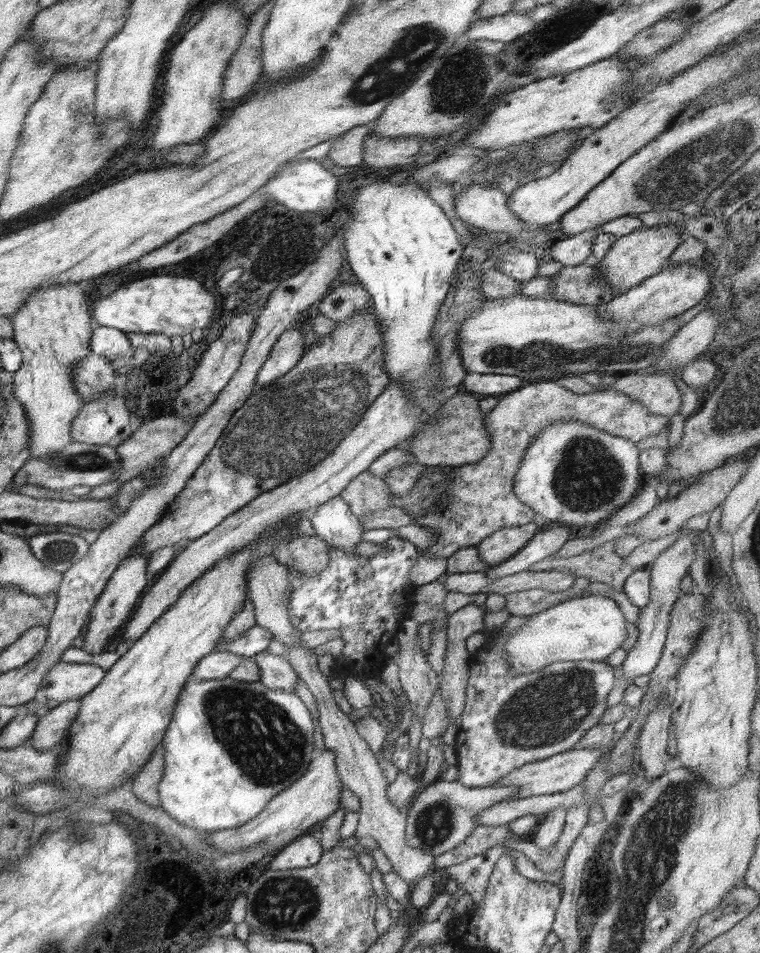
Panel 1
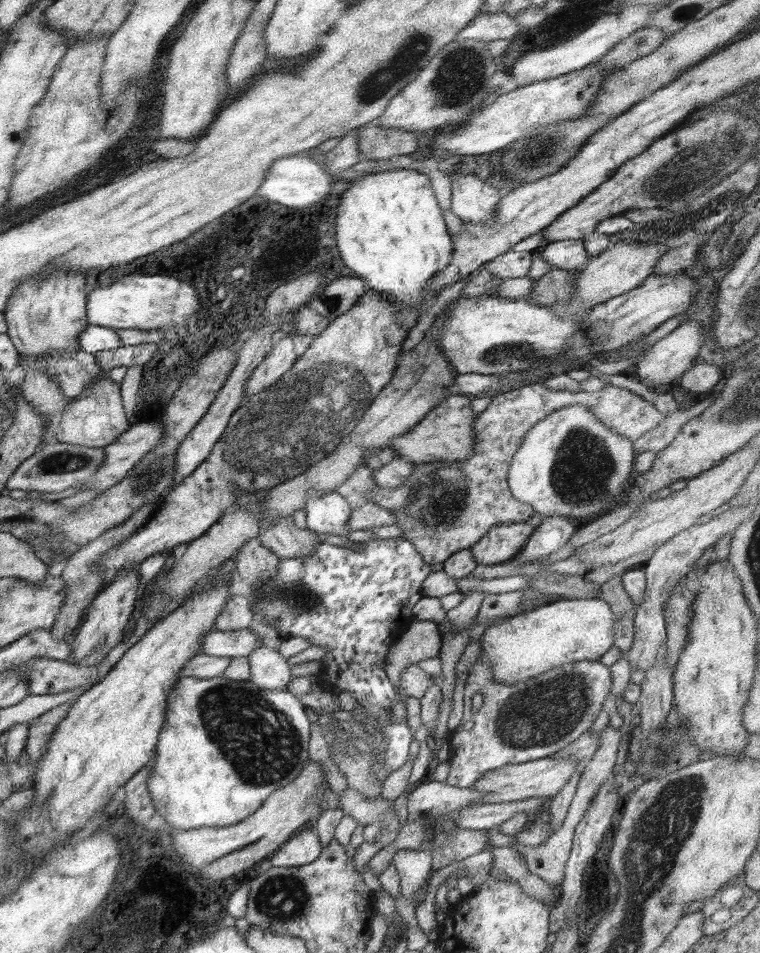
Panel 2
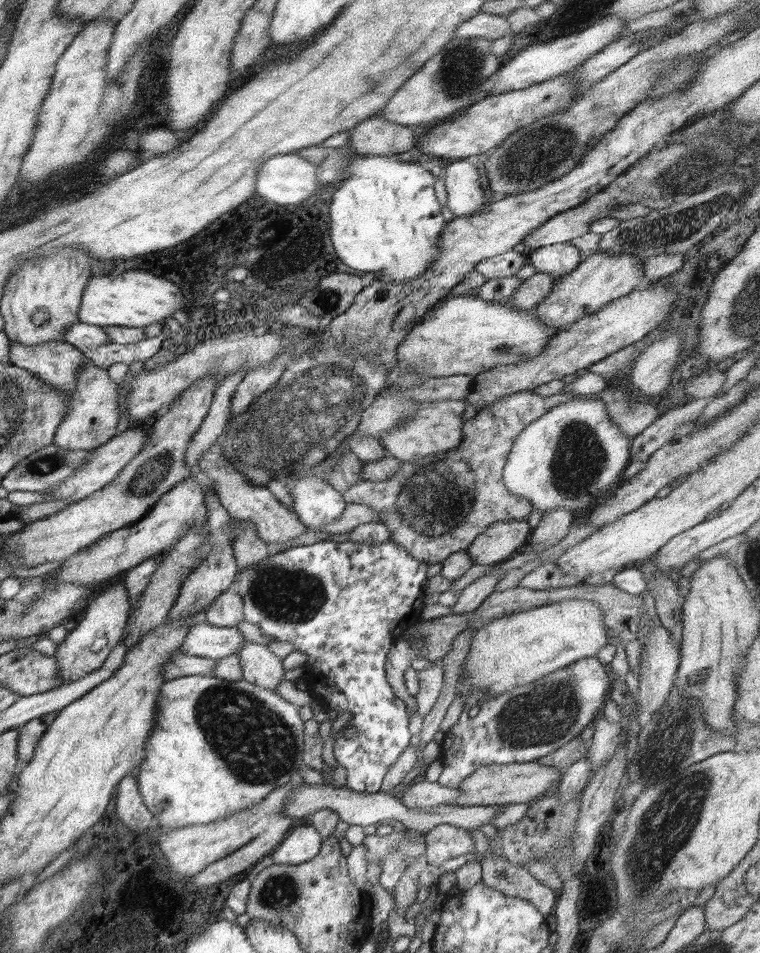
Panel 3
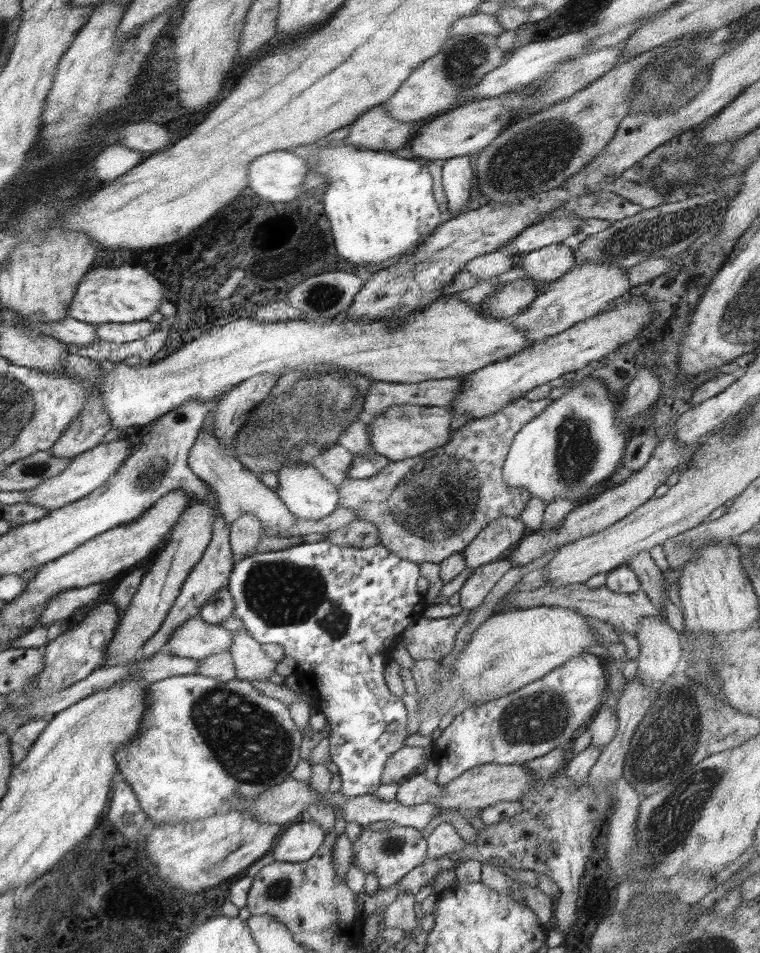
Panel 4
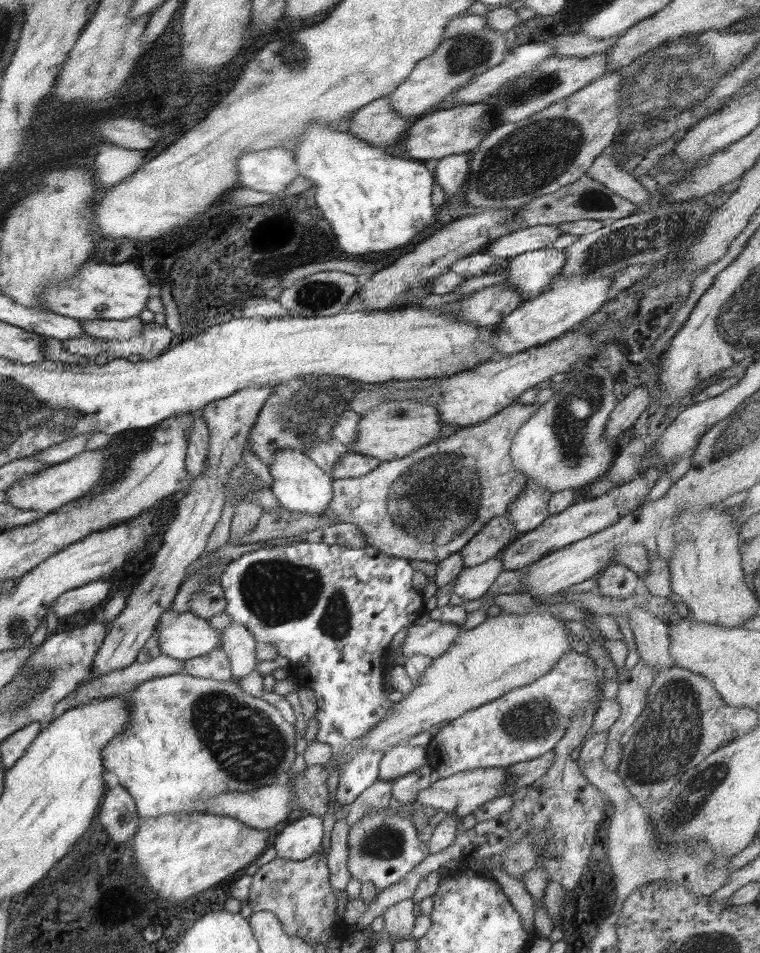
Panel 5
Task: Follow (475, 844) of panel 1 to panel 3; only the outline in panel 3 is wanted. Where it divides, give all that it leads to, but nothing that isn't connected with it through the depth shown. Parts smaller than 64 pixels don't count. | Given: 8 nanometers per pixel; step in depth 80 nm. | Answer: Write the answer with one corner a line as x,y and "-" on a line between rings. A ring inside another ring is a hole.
439,824
423,837
426,843
424,856
430,865
440,866
445,860
475,850
468,831
451,824

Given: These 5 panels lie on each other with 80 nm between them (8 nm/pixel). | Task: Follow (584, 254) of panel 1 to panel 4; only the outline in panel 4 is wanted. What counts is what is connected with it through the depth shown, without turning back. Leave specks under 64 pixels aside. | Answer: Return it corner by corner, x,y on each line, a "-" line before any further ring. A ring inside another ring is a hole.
560,243
516,256
515,266
524,268
524,278
535,280
545,289
576,266
575,254
572,248

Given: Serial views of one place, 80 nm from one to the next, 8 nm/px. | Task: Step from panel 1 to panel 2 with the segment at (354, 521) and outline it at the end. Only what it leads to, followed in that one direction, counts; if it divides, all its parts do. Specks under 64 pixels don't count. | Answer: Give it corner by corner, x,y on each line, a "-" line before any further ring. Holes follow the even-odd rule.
326,492
318,498
306,500
306,526
316,534
328,532
345,537
349,532
347,522
352,516
352,508
337,492

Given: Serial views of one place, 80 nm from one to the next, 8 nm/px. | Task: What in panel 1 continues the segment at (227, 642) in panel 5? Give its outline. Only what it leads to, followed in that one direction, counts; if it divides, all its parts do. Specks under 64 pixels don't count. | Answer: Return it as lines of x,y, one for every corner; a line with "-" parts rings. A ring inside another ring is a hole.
266,650
255,654
254,659
259,668
259,681
266,688
294,693
299,676
283,655

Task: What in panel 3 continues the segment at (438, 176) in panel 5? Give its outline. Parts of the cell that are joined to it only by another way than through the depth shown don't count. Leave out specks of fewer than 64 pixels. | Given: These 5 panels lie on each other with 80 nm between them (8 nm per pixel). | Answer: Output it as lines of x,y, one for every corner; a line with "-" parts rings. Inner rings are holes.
456,160
445,167
448,208
454,217
468,216
482,210
486,201
486,189
480,187
480,172
476,164
466,160

